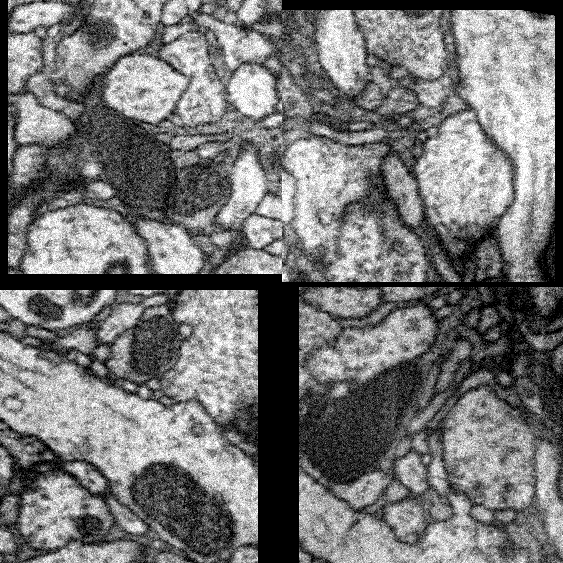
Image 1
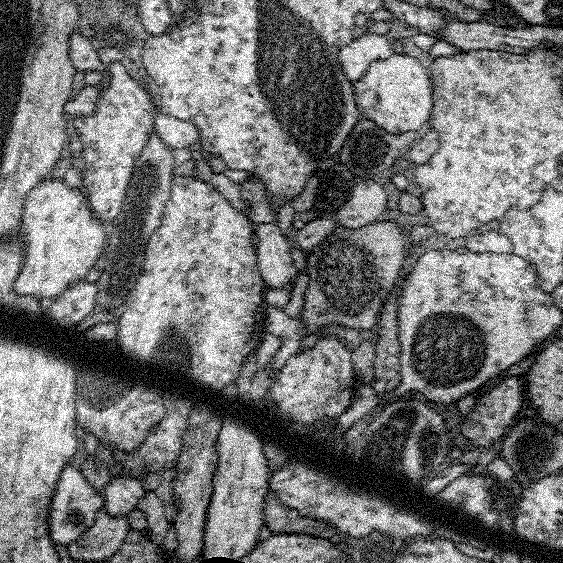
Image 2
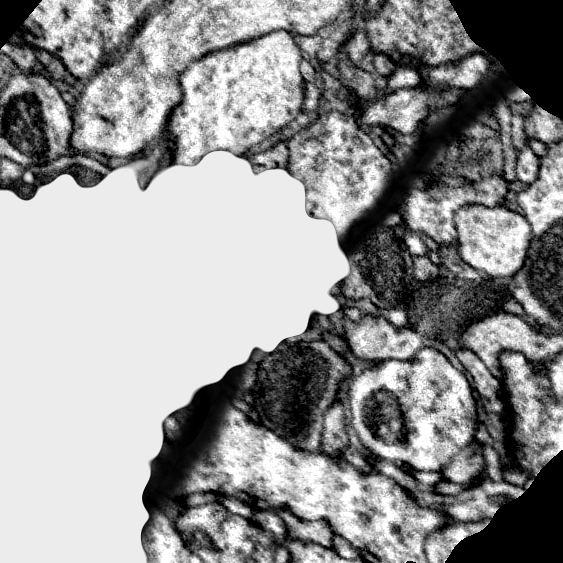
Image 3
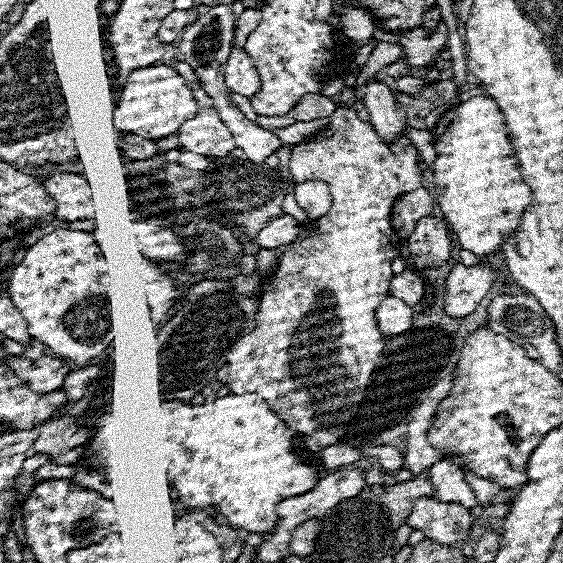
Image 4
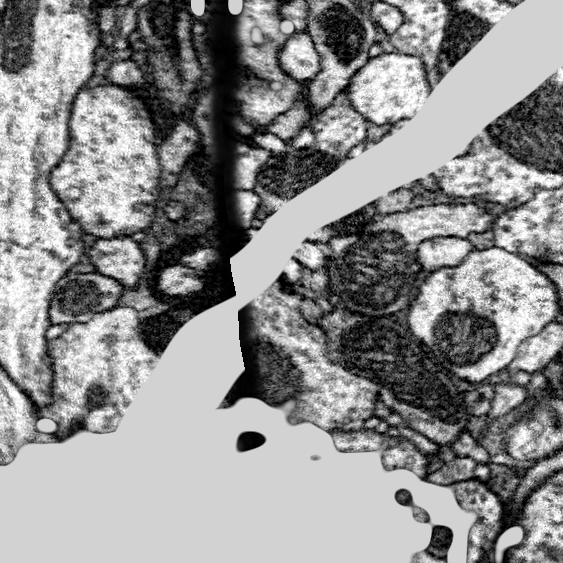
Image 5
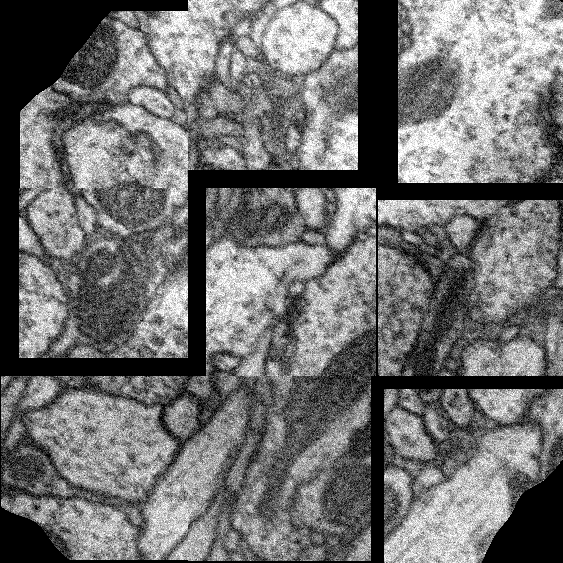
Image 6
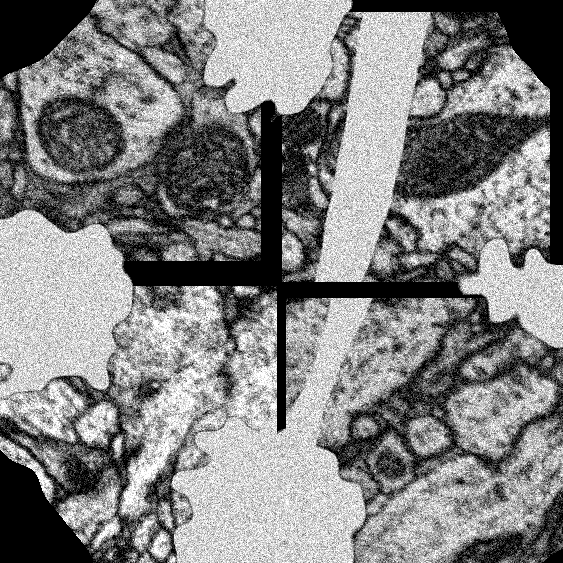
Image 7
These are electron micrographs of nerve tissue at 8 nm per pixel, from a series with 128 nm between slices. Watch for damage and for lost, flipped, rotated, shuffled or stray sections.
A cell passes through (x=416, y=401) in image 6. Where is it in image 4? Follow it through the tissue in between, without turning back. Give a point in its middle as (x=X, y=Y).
(x=523, y=319)

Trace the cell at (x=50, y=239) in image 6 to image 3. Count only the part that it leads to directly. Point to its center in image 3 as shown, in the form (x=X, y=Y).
(x=468, y=464)

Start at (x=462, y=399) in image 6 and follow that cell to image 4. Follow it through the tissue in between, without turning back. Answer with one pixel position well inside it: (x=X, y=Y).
(x=464, y=289)

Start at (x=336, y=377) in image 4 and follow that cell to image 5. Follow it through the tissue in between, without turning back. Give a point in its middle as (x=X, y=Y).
(x=273, y=369)

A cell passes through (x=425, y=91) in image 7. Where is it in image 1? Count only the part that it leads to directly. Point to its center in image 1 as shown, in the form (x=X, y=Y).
(x=252, y=92)

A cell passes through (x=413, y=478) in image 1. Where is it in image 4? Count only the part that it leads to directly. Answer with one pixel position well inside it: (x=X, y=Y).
(x=449, y=479)

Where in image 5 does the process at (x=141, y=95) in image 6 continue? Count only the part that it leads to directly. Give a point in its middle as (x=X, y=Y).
(x=445, y=253)

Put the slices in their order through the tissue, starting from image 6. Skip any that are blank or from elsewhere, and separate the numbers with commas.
6, 2, 7, 5, 4, 3, 1

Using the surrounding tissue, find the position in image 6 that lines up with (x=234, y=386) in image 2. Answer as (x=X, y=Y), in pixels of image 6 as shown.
(x=281, y=359)

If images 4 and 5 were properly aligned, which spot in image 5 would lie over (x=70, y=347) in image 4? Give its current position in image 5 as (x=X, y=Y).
(x=489, y=361)

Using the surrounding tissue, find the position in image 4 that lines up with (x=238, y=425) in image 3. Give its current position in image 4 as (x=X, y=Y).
(x=195, y=412)

